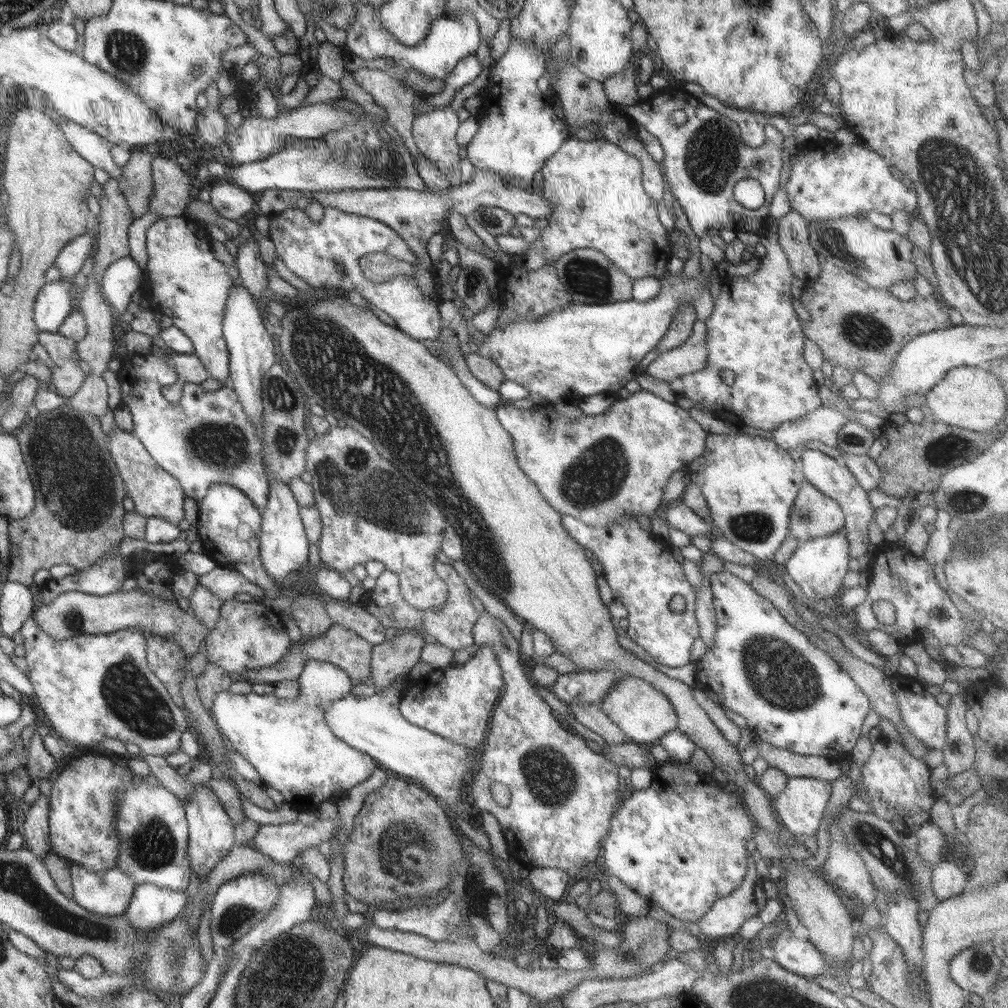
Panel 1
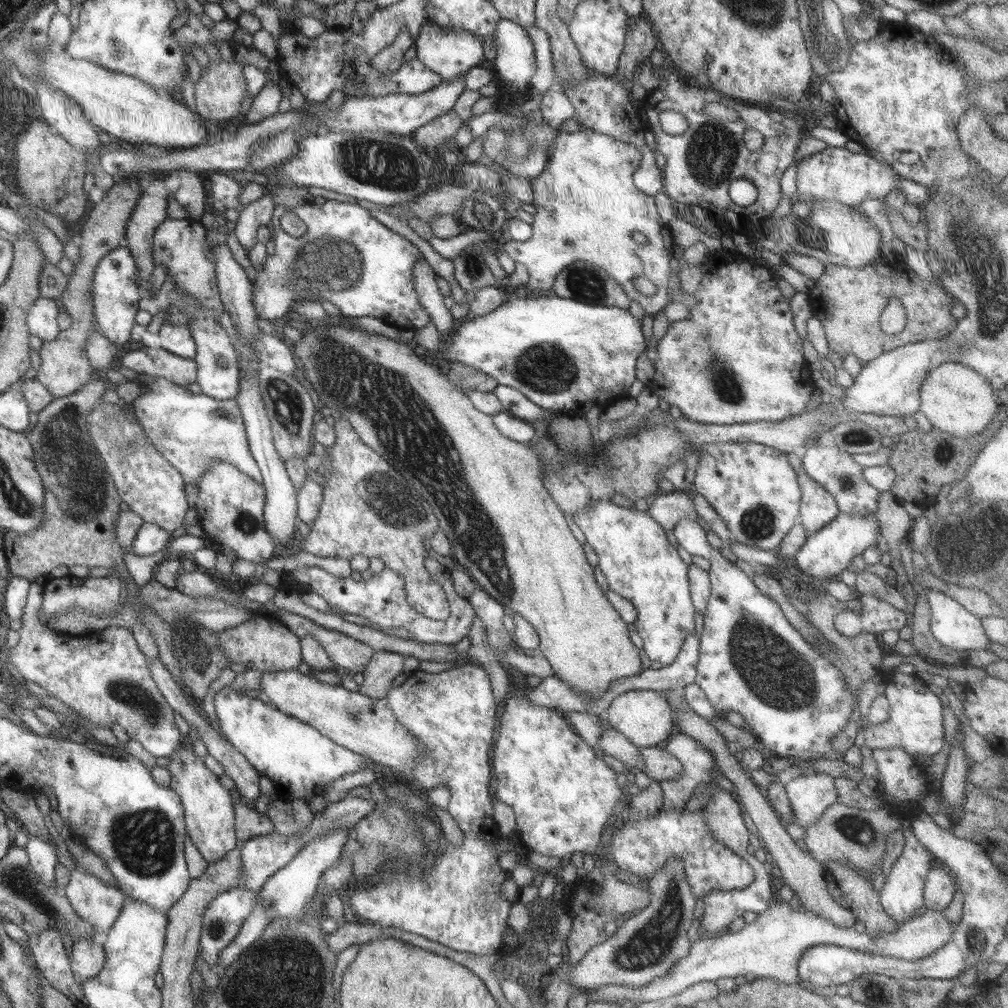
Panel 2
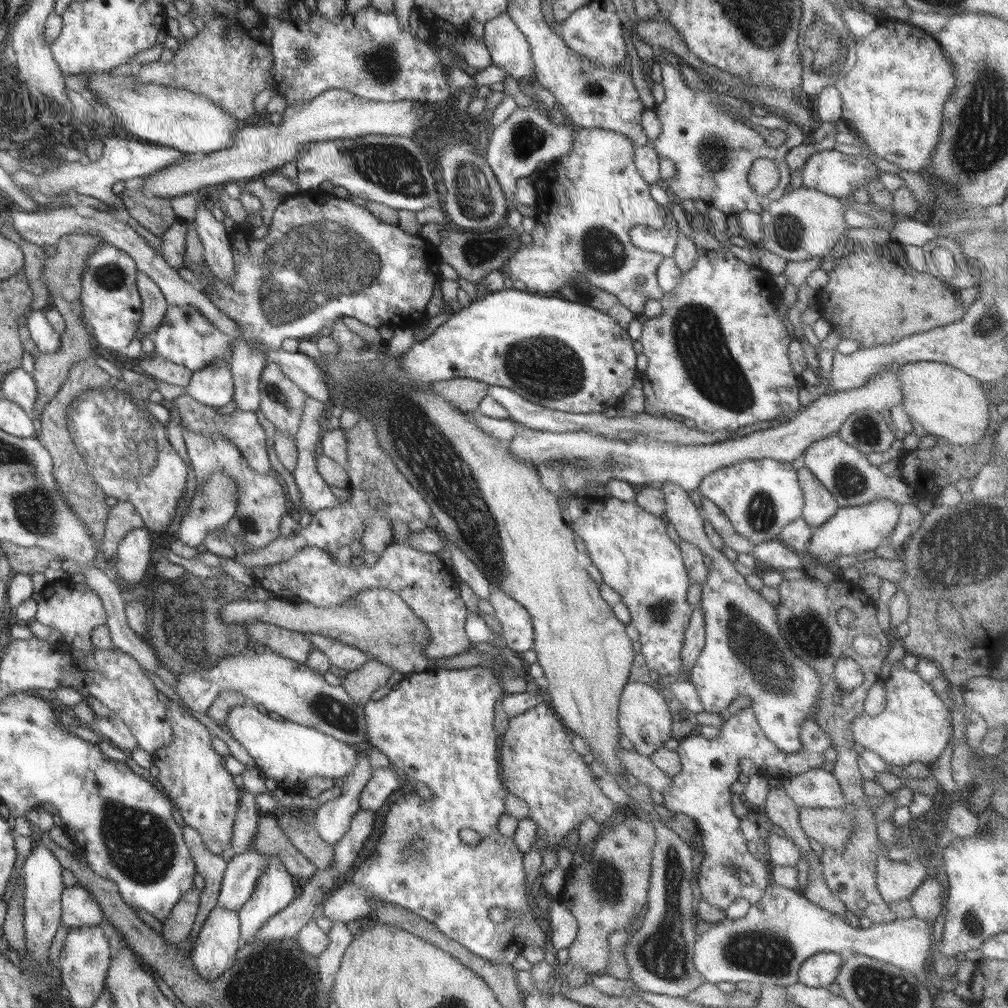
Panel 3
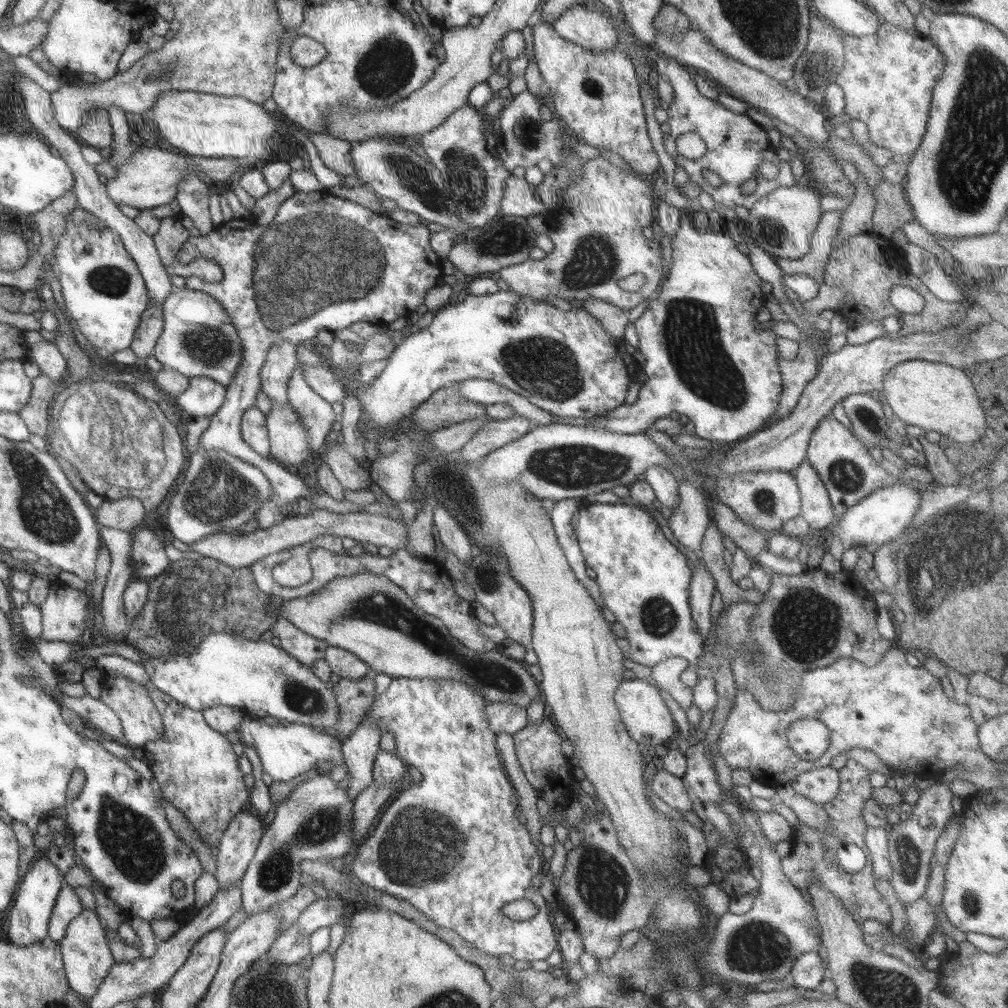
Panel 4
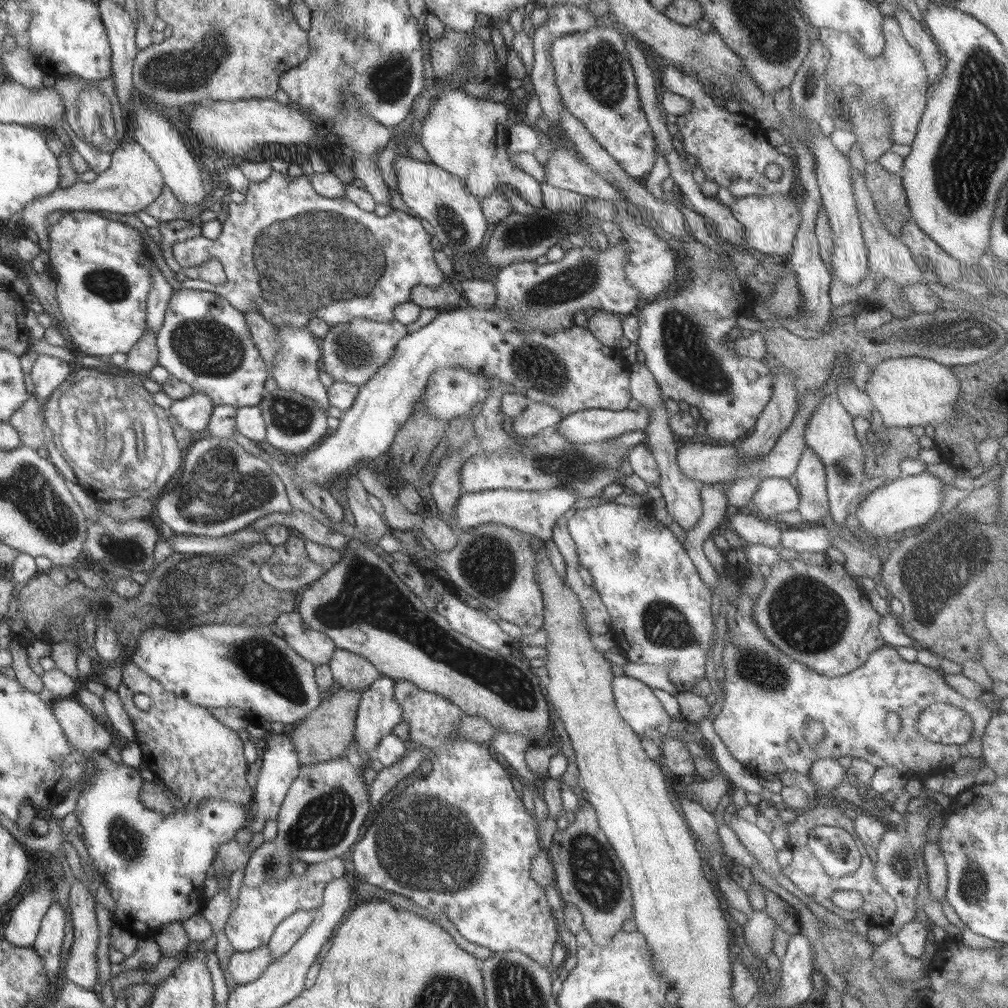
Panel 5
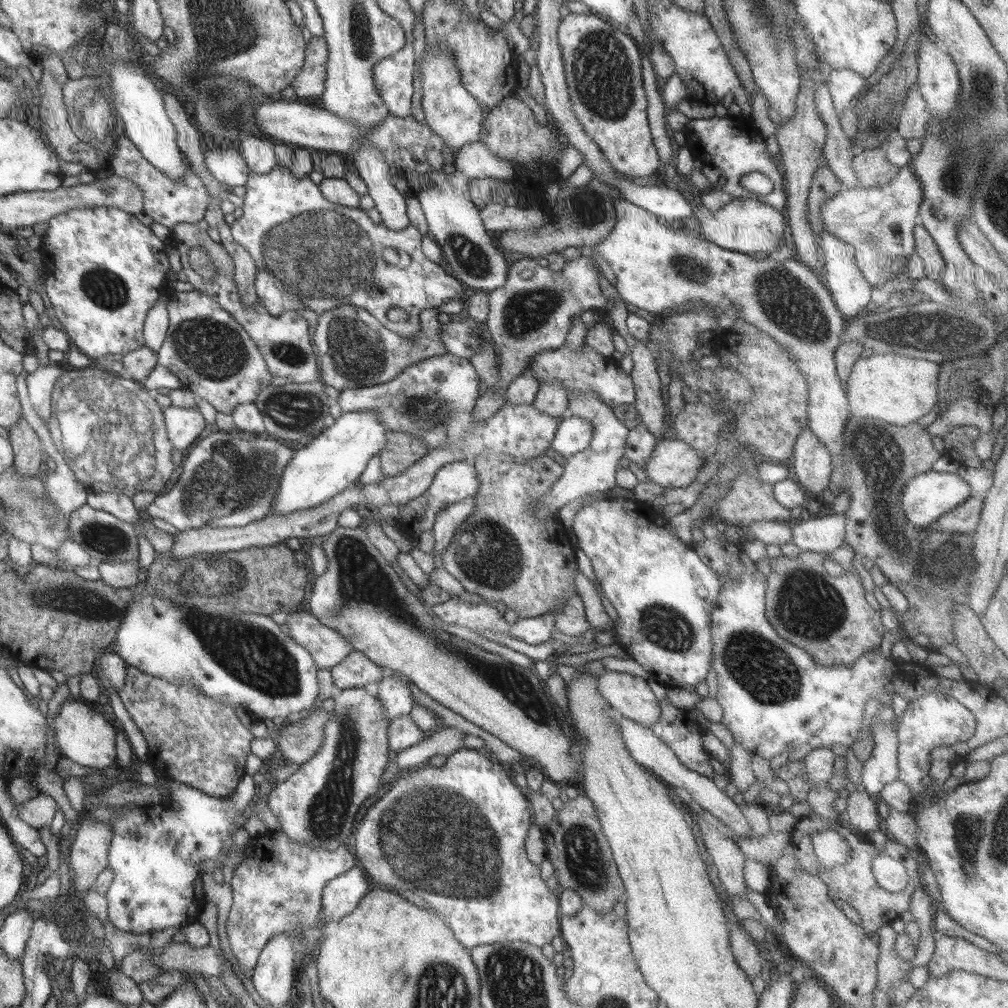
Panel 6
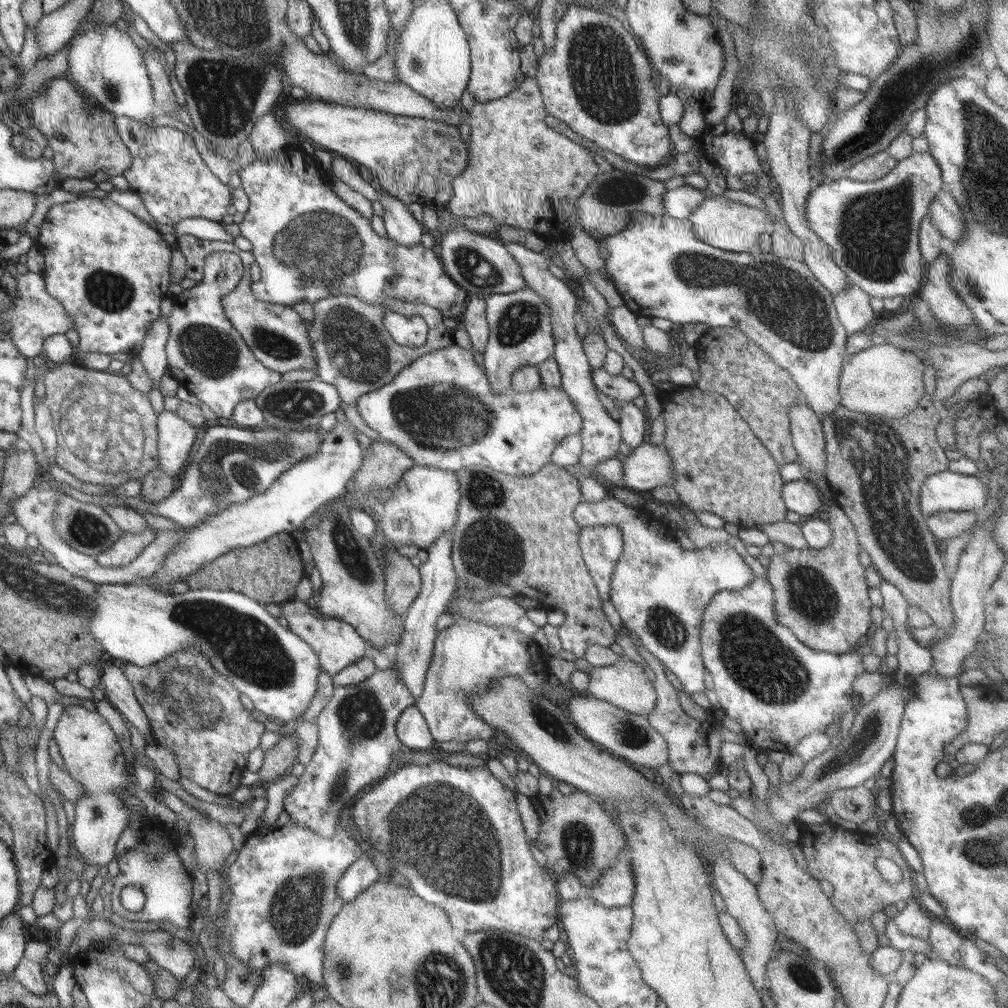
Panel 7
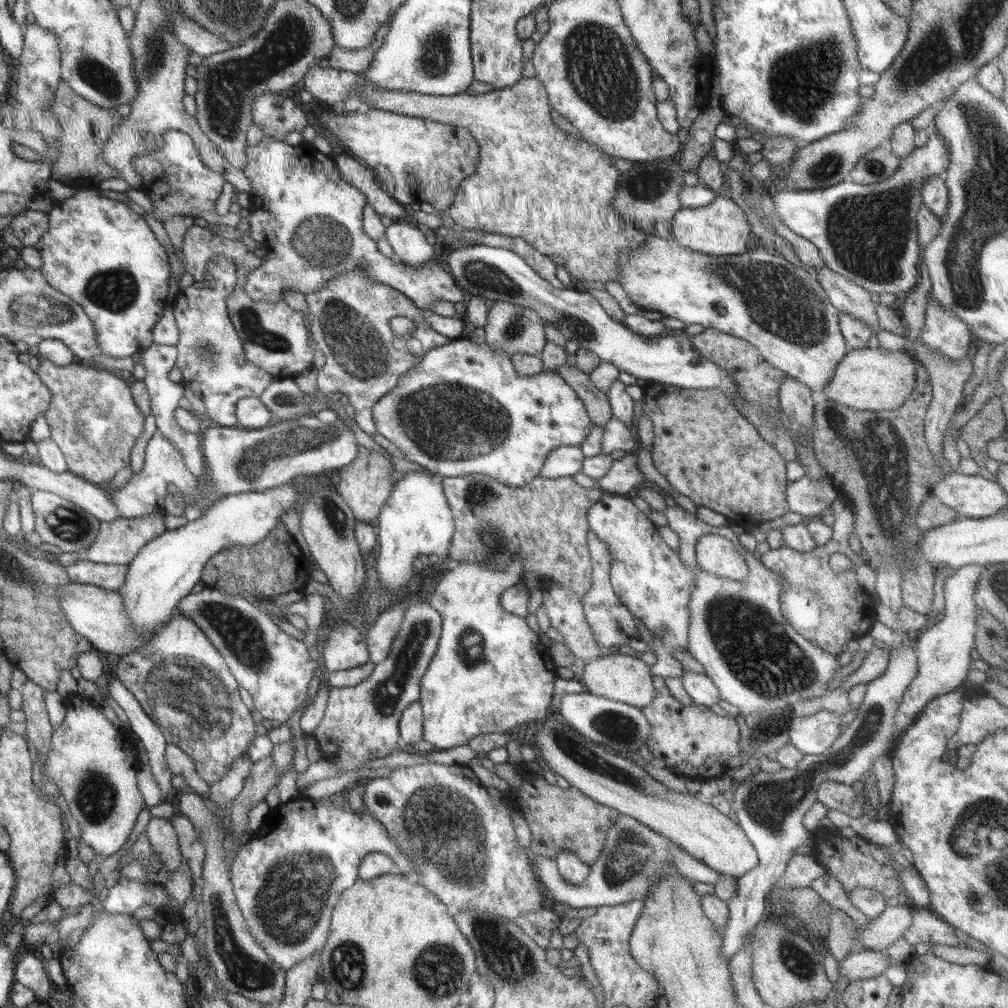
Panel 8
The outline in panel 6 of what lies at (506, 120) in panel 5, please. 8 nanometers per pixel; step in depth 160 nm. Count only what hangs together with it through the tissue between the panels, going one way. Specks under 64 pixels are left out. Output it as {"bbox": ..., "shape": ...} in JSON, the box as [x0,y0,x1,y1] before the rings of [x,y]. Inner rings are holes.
{"bbox":[422,44,491,153],"shape":[[[439,44],[426,45],[425,55],[422,59],[422,109],[424,120],[434,134],[441,136],[444,143],[458,153],[468,143],[482,142],[482,123],[490,114],[491,108],[480,106],[474,96],[468,93],[462,85],[462,76],[457,69],[453,54]]]}

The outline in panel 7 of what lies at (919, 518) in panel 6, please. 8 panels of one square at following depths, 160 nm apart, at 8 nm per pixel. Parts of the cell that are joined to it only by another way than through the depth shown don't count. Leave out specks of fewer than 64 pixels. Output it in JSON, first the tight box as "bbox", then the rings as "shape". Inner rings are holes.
{"bbox":[919,471,987,515],"shape":[[[938,471],[924,480],[919,505],[926,515],[940,511],[974,511],[982,514],[987,493],[987,484],[976,476]]]}

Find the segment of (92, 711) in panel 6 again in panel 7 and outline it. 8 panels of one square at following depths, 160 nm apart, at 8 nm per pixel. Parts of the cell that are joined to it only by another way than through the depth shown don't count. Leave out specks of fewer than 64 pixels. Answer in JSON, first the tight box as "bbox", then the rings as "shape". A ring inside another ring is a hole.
{"bbox":[53,706,128,866],"shape":[[[68,706],[64,708],[62,716],[58,719],[53,737],[56,739],[61,756],[64,759],[68,772],[85,788],[87,794],[81,796],[75,805],[75,820],[72,824],[71,846],[76,853],[80,853],[88,866],[104,866],[112,862],[116,856],[116,842],[122,834],[122,830],[128,824],[128,808],[120,798],[118,792],[124,791],[122,784],[128,783],[126,774],[126,760],[122,748],[116,740],[114,731],[108,725],[109,722],[102,718],[98,712],[90,712],[82,706]]]}

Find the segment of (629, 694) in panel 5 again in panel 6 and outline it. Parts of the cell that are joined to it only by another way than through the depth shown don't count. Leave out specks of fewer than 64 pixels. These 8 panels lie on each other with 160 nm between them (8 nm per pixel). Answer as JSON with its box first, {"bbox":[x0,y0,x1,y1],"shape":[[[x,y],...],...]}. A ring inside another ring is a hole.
{"bbox":[597,669,660,727],"shape":[[[605,669],[597,677],[597,685],[602,698],[622,717],[646,727],[660,720],[659,700],[646,679]]]}

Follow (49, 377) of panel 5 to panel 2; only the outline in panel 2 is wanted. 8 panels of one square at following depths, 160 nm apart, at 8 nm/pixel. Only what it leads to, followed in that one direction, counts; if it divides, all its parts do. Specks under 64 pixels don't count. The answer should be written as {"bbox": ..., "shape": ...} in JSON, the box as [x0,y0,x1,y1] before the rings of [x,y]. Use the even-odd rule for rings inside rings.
{"bbox":[27,298,62,342],"shape":[[[37,298],[30,305],[27,324],[31,333],[44,342],[54,340],[61,331],[57,323],[58,315],[62,308],[57,299]]]}

